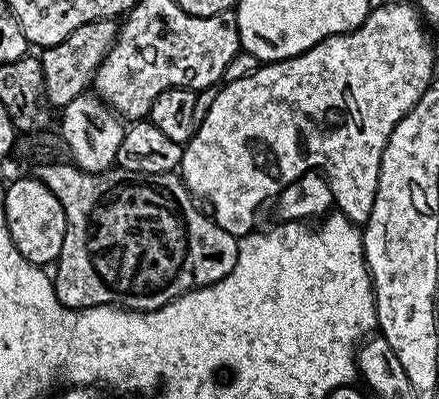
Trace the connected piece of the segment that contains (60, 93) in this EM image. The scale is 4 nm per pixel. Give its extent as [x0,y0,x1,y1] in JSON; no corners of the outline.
[40,18,118,108]

